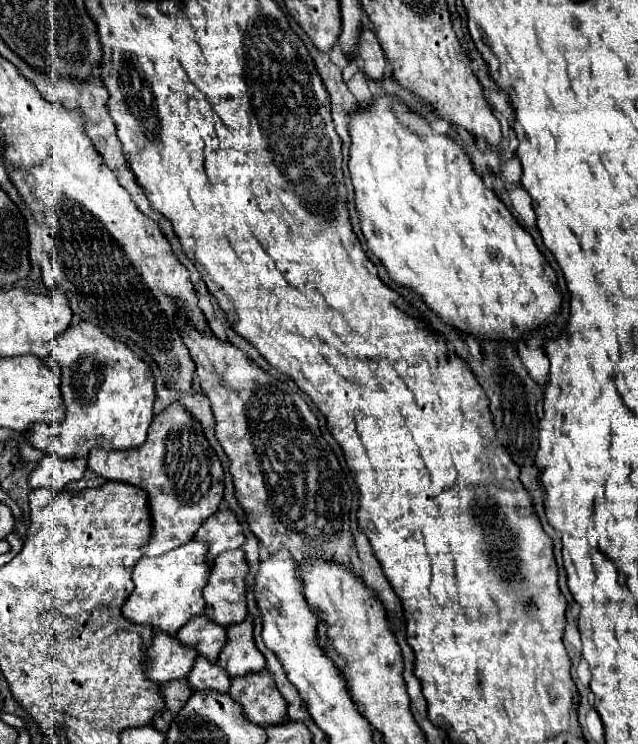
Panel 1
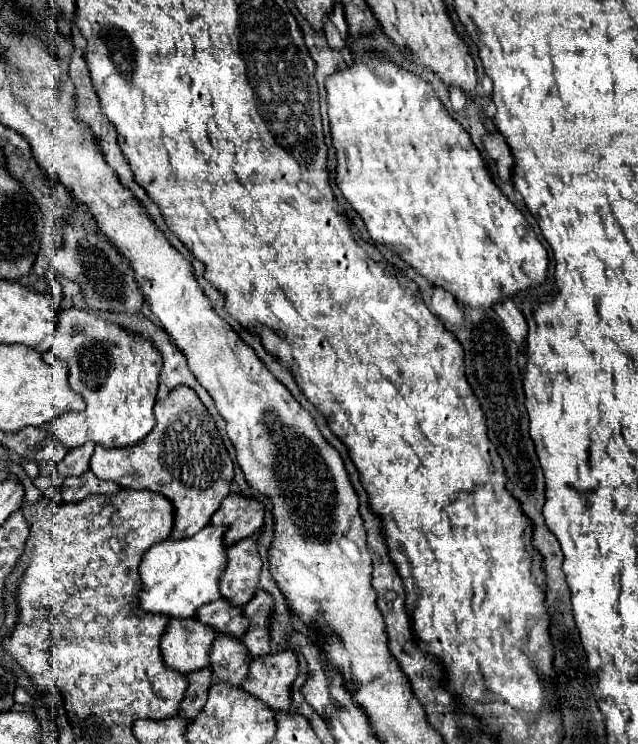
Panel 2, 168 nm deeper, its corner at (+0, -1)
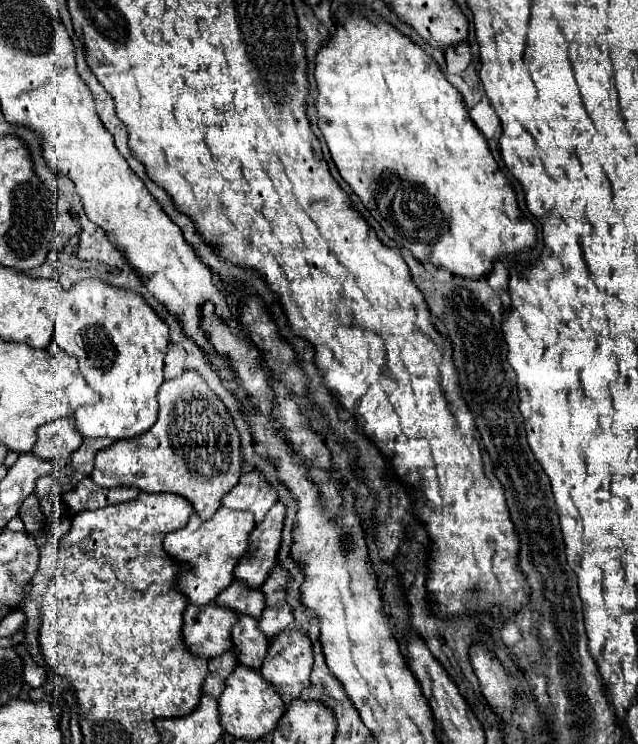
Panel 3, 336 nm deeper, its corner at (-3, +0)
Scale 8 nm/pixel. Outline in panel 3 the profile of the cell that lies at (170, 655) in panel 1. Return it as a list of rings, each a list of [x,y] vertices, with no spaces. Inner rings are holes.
[[[215,603],[203,609],[185,609],[183,613],[183,641],[193,655],[211,659],[231,649],[231,625],[237,617],[231,609],[215,609]]]

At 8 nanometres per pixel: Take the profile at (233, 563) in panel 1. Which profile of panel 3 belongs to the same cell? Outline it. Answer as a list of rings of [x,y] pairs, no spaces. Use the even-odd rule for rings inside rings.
[[[275,503],[265,519],[255,525],[249,535],[247,553],[239,559],[235,567],[235,579],[249,585],[249,589],[259,589],[267,579],[269,571],[277,563],[277,551],[281,545],[281,529],[283,529],[285,505]]]

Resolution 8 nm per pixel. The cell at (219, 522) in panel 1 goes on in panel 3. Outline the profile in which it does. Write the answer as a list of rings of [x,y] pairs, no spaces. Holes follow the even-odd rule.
[[[251,471],[239,479],[235,489],[223,497],[225,509],[241,509],[255,515],[255,523],[263,521],[265,513],[277,503],[277,493],[267,485],[259,471]]]

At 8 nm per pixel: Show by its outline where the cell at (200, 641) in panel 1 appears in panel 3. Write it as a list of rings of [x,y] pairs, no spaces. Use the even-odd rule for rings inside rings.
[[[233,581],[227,589],[223,589],[223,593],[219,593],[215,605],[233,609],[239,617],[249,615],[253,619],[259,619],[263,611],[263,595],[259,593],[259,589],[249,589],[241,581]]]

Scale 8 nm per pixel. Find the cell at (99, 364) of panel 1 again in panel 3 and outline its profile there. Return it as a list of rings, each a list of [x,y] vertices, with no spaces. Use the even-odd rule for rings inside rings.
[[[83,279],[57,299],[53,341],[79,361],[87,385],[101,395],[97,405],[79,407],[73,415],[81,437],[131,439],[149,431],[157,421],[157,391],[163,385],[163,359],[169,329],[155,311],[129,289],[111,287],[99,279]]]

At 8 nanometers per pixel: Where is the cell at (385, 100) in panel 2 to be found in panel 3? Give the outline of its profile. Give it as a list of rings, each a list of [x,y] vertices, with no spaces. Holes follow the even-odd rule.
[[[367,9],[347,11],[345,19],[337,21],[337,33],[329,39],[327,47],[323,47],[317,55],[315,81],[317,81],[317,89],[319,89],[319,97],[317,97],[319,129],[325,137],[325,141],[327,141],[327,147],[331,151],[333,163],[337,165],[337,171],[341,173],[343,181],[347,181],[347,185],[353,189],[353,193],[361,199],[361,203],[369,209],[369,213],[377,219],[377,223],[383,227],[383,231],[397,245],[407,247],[415,255],[415,259],[423,261],[423,263],[431,263],[433,267],[445,269],[445,271],[449,271],[451,275],[457,275],[457,277],[483,279],[493,271],[495,263],[503,255],[507,255],[507,253],[529,253],[535,247],[535,243],[537,243],[535,225],[519,209],[513,187],[505,179],[503,171],[497,167],[497,163],[495,163],[495,159],[493,159],[493,155],[487,147],[487,139],[483,137],[483,133],[471,121],[471,117],[469,117],[469,113],[463,105],[461,95],[443,77],[437,63],[423,49],[413,45],[409,41],[409,37],[401,35],[397,29],[393,29],[389,23],[385,23],[379,15],[375,15]]]

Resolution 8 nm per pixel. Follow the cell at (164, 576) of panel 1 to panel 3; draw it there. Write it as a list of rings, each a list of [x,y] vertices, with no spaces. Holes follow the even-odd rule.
[[[219,509],[211,521],[199,521],[191,515],[189,523],[183,529],[165,535],[163,549],[169,557],[179,563],[189,563],[187,571],[181,571],[173,583],[173,589],[187,597],[189,605],[207,605],[211,603],[227,585],[233,581],[233,569],[247,551],[249,533],[255,527],[251,513]]]

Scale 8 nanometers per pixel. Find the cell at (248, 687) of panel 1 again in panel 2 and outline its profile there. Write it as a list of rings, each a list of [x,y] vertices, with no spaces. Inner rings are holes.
[[[292,648],[278,654],[266,654],[266,658],[254,658],[248,678],[242,688],[274,712],[288,712],[292,708],[292,684],[298,676],[298,660]]]

